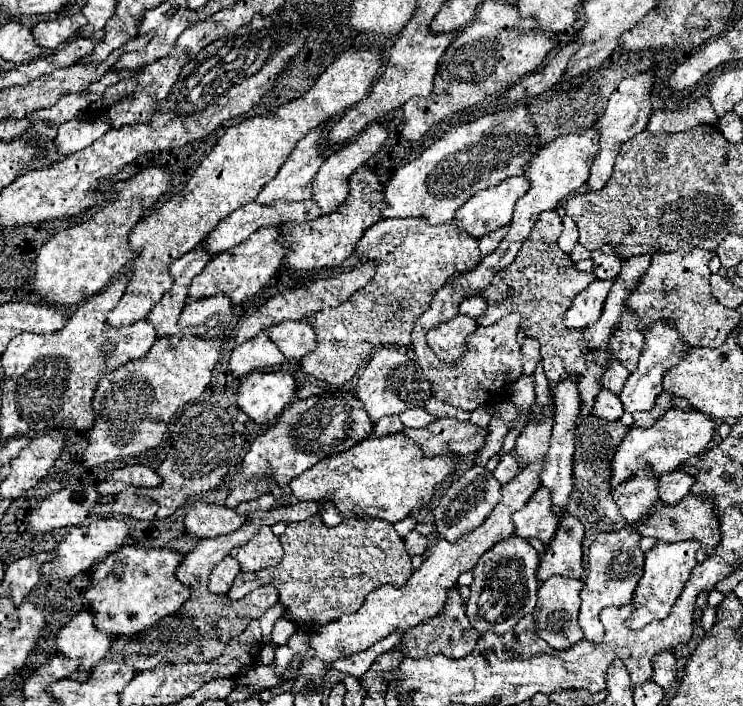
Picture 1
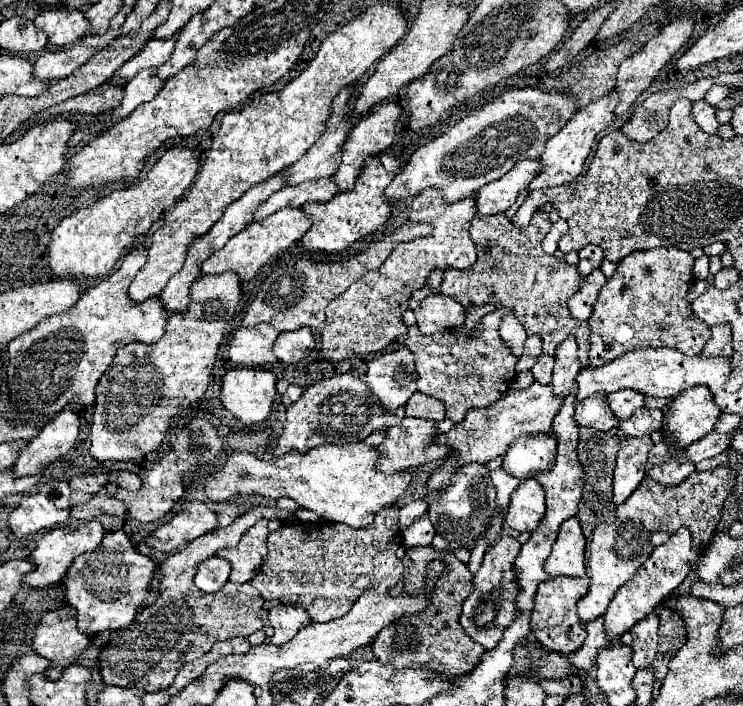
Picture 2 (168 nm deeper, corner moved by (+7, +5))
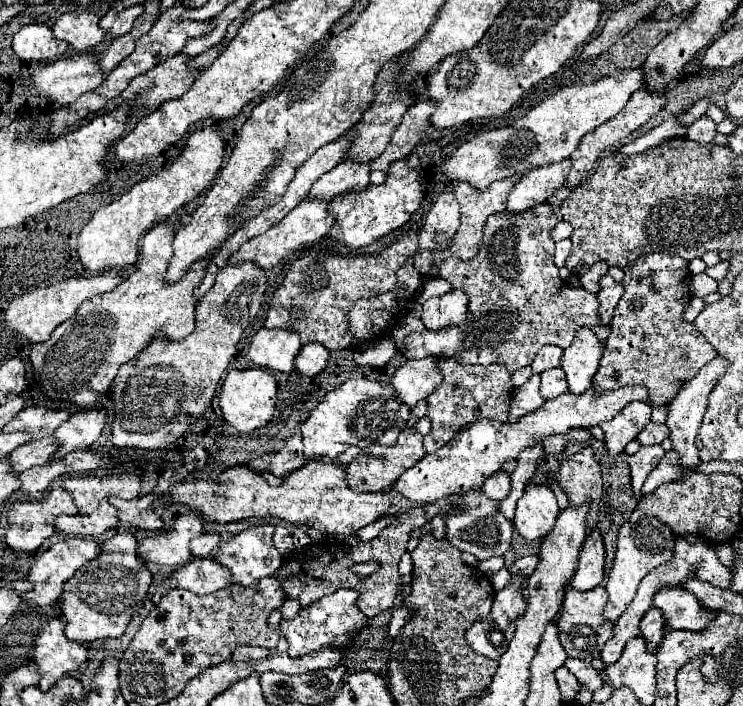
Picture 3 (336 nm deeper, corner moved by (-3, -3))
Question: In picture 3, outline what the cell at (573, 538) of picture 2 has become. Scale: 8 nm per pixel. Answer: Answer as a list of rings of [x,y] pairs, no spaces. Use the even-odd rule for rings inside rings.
[[[595,529],[581,547],[579,565],[571,579],[571,587],[579,591],[589,591],[601,585],[603,575],[605,575],[605,547],[601,533]]]

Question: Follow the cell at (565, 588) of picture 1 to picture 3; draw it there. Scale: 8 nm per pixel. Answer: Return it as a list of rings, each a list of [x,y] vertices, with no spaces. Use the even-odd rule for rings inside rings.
[[[601,585],[591,591],[575,591],[573,587],[567,589],[563,601],[563,615],[559,619],[559,639],[569,657],[593,661],[601,655],[603,645],[613,635],[613,623],[603,617],[605,603],[607,603],[607,591]]]

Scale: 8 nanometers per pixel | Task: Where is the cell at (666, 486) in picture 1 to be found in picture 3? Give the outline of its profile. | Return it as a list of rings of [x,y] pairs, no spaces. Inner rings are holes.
[[[715,357],[711,363],[707,363],[691,381],[687,381],[687,385],[683,385],[683,389],[679,391],[679,397],[675,397],[675,401],[669,405],[669,419],[667,419],[667,427],[671,429],[671,441],[673,441],[673,449],[681,455],[683,465],[693,471],[695,465],[699,463],[699,453],[695,447],[695,437],[697,437],[697,429],[701,425],[703,413],[705,413],[705,405],[707,405],[707,395],[711,393],[715,381],[723,375],[723,369],[727,367],[727,361],[723,361],[723,357]]]

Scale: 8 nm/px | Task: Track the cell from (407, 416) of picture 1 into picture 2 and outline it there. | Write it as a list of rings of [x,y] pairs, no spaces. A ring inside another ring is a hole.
[[[335,375],[331,379],[323,379],[307,387],[303,395],[297,399],[297,403],[291,403],[287,407],[283,433],[275,439],[267,439],[267,451],[271,451],[273,457],[279,457],[279,453],[287,453],[293,449],[297,449],[299,453],[307,453],[309,449],[325,443],[337,443],[337,445],[355,443],[363,441],[377,429],[401,423],[403,417],[405,417],[405,407],[385,413],[377,405],[377,401],[373,401],[373,395],[369,393],[369,387],[365,385],[363,379],[355,375]]]

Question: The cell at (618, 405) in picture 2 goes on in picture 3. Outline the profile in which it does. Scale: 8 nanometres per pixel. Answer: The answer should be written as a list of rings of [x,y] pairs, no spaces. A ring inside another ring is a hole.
[[[633,401],[625,405],[611,421],[601,423],[605,437],[603,443],[611,457],[623,453],[625,445],[637,437],[637,433],[651,421],[651,407],[643,401]]]

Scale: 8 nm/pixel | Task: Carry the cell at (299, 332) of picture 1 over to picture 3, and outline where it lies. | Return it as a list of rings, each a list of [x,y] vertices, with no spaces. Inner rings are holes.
[[[307,343],[299,351],[299,357],[295,359],[295,367],[301,375],[313,377],[327,367],[327,361],[329,361],[329,349],[325,345]]]

